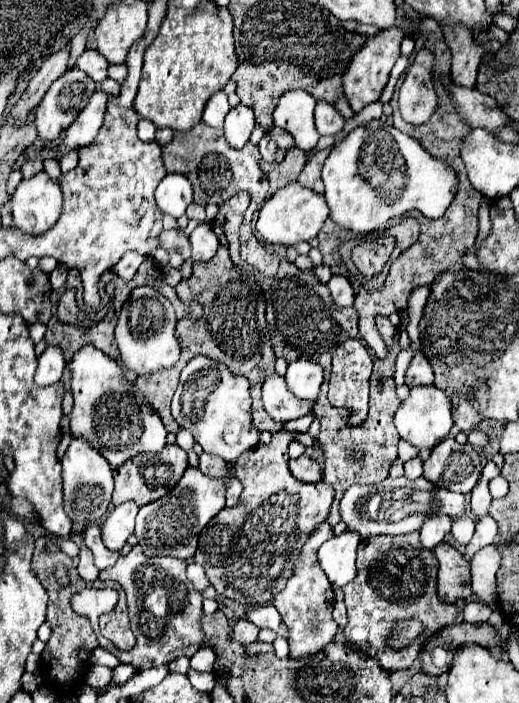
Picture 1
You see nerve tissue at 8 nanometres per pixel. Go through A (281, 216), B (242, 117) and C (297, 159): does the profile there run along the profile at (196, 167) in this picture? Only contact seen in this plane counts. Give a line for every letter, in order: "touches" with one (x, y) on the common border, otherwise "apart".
A: touches (263, 203)
B: touches (230, 144)
C: touches (265, 176)

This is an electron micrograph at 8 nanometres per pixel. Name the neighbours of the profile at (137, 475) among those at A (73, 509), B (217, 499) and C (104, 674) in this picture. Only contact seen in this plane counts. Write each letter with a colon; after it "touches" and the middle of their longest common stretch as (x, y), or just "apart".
A: touches (114, 484)
B: touches (166, 492)
C: apart

